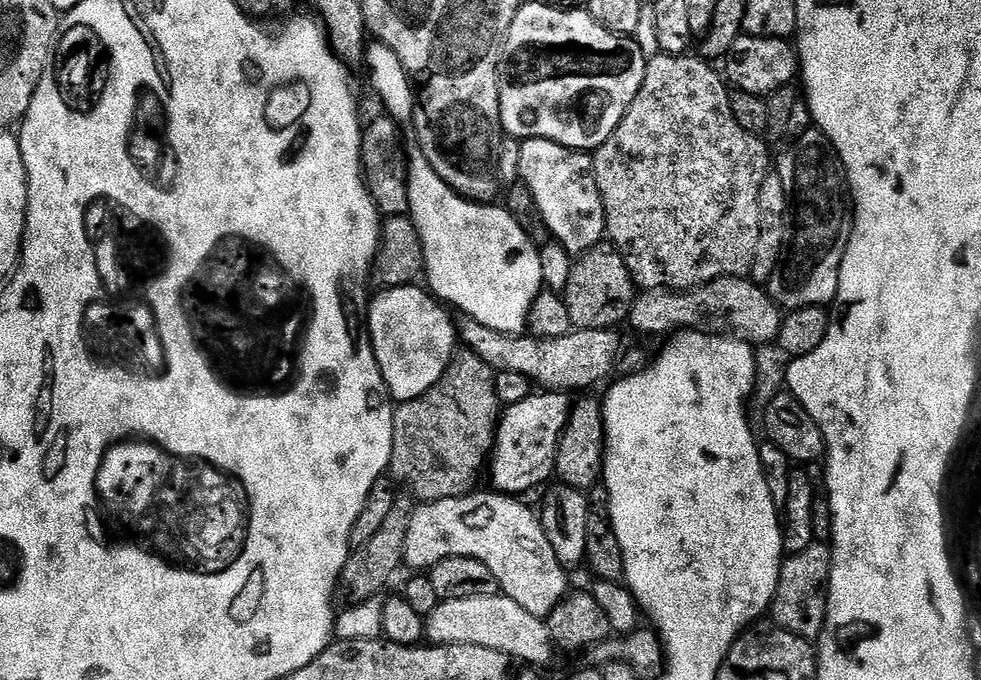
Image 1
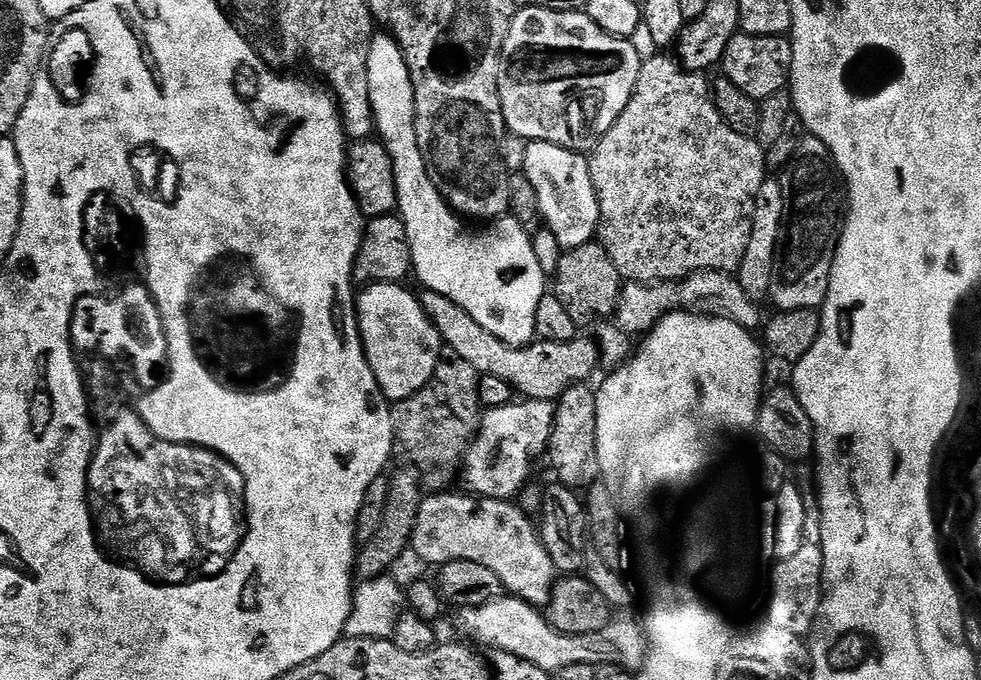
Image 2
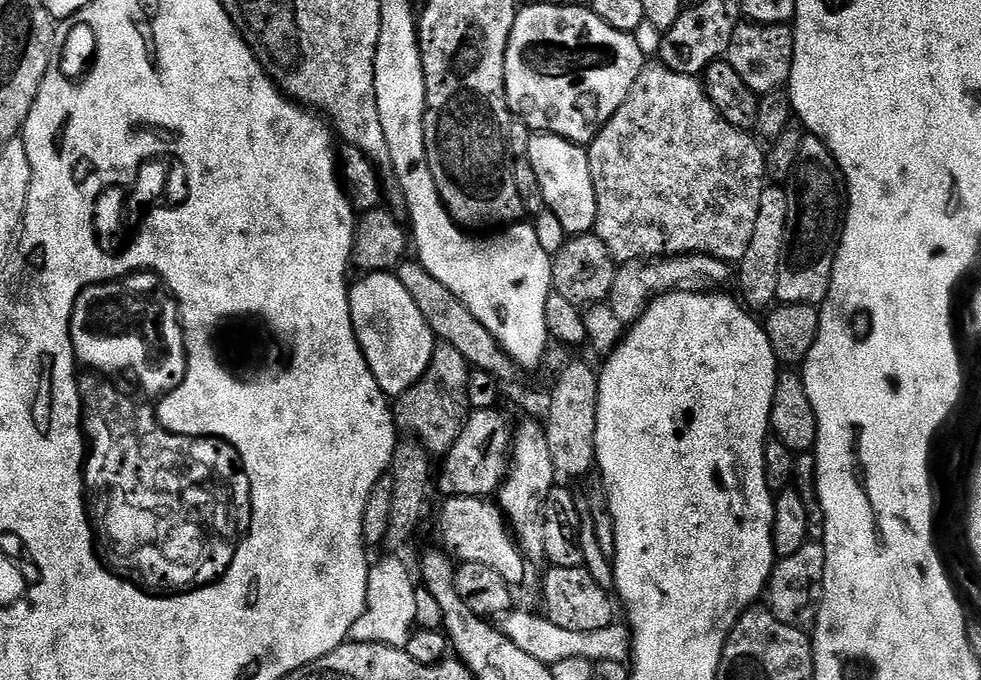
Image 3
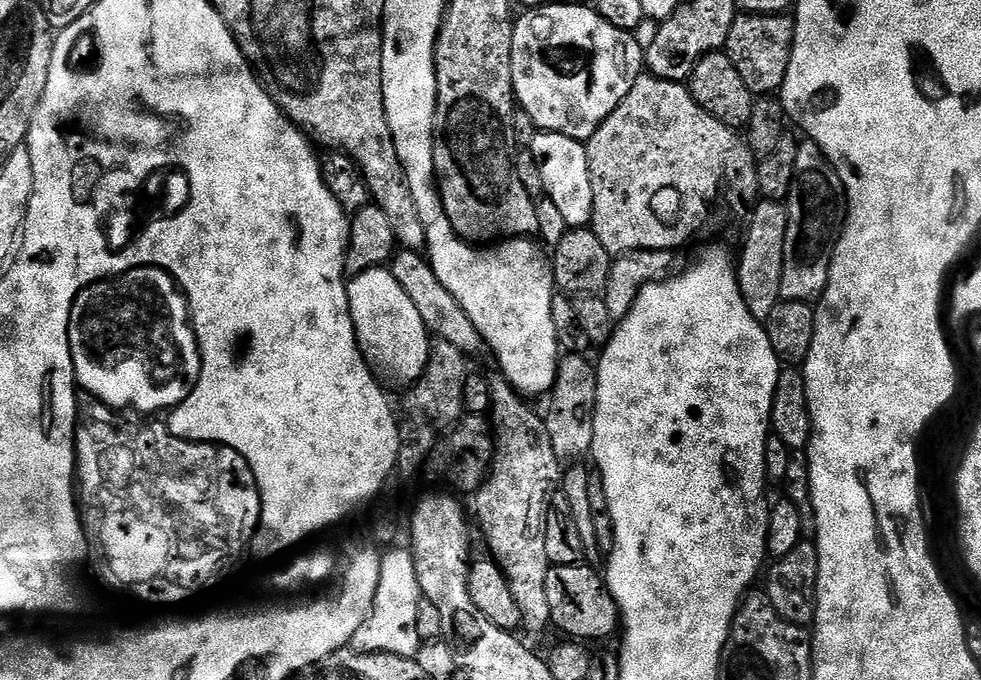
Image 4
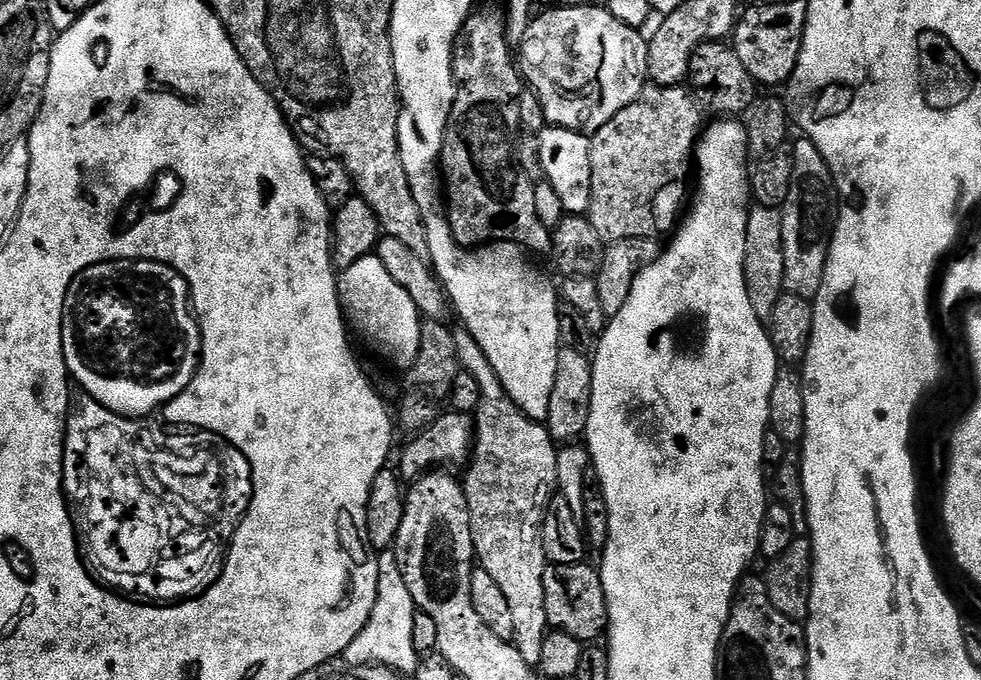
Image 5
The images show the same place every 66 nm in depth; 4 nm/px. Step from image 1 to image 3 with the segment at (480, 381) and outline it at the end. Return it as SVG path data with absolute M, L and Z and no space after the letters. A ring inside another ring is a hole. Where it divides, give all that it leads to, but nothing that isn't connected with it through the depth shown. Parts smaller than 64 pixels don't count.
M437 343L434 354L430 358L430 366L426 366L426 374L422 374L422 378L418 378L418 382L414 382L414 386L410 386L410 390L395 397L394 419L397 429L401 433L409 432L412 435L409 437L413 441L419 442L429 454L448 452L450 446L454 446L454 442L462 434L464 424L468 421L470 411L469 382L470 365L466 362L466 358L462 358L462 354L458 354L458 350L454 350L454 346Z

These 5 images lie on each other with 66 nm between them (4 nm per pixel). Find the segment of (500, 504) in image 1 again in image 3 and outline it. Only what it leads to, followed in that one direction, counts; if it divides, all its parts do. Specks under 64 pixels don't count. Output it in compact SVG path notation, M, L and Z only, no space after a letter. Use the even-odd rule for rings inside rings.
M449 496L443 502L445 504L436 516L436 536L441 544L439 547L457 561L490 566L490 570L502 574L510 586L522 583L529 565L499 507L491 499L479 496Z

